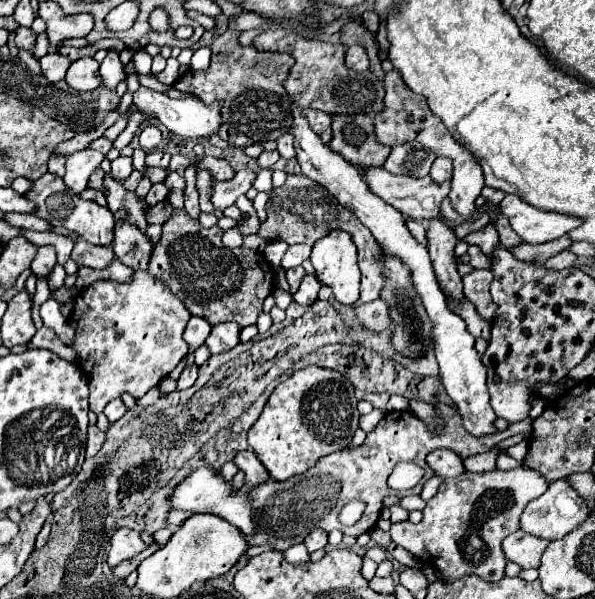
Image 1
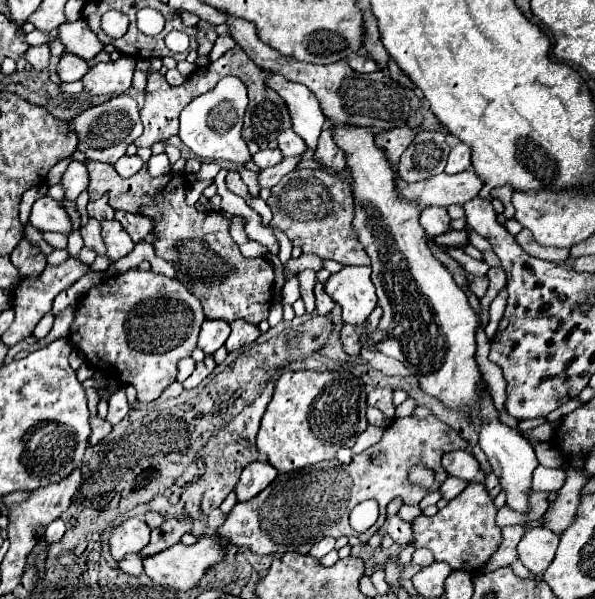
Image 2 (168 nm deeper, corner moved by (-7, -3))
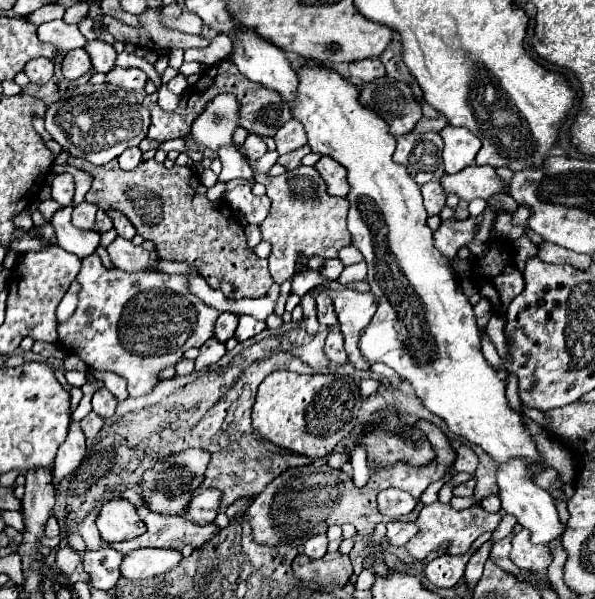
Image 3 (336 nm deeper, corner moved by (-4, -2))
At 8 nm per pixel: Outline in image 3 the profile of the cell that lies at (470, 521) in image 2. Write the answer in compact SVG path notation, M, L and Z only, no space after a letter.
M435 502L435 504L429 504L429 506L425 506L425 508L421 510L421 514L419 514L419 518L417 518L417 526L419 526L421 530L419 530L417 536L413 536L413 538L405 544L405 548L407 548L409 554L415 556L417 560L425 560L427 554L433 552L441 542L448 541L450 546L447 550L447 554L461 555L470 549L471 544L473 544L481 534L485 534L485 532L497 528L497 524L499 524L499 514L489 514L489 512L485 512L485 510L479 508L479 506L477 506L477 508L453 510L451 504Z

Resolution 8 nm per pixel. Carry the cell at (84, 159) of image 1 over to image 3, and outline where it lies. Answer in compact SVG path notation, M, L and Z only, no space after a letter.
M59 174L51 182L51 196L61 206L67 206L73 200L73 192L75 192L75 182L73 182L71 174Z

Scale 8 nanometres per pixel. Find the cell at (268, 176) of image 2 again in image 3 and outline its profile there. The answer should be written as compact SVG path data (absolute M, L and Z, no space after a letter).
M305 144L305 146L301 146L299 150L293 150L293 152L287 152L287 154L279 156L279 164L283 164L287 170L293 170L293 168L301 166L301 158L303 158L305 154L309 154L309 152L311 152L311 148Z

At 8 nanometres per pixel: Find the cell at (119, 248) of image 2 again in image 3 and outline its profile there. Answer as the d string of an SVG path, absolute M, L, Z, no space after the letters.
M117 238L109 248L107 248L113 264L123 270L123 272L137 272L137 270L157 270L157 254L151 254L147 250L143 250L141 246L135 246L129 240Z

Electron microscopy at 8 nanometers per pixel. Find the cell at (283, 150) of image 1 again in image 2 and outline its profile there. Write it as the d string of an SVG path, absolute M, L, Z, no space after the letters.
M292 129L278 135L278 147L280 147L284 157L296 157L296 155L302 155L306 151L304 141Z

